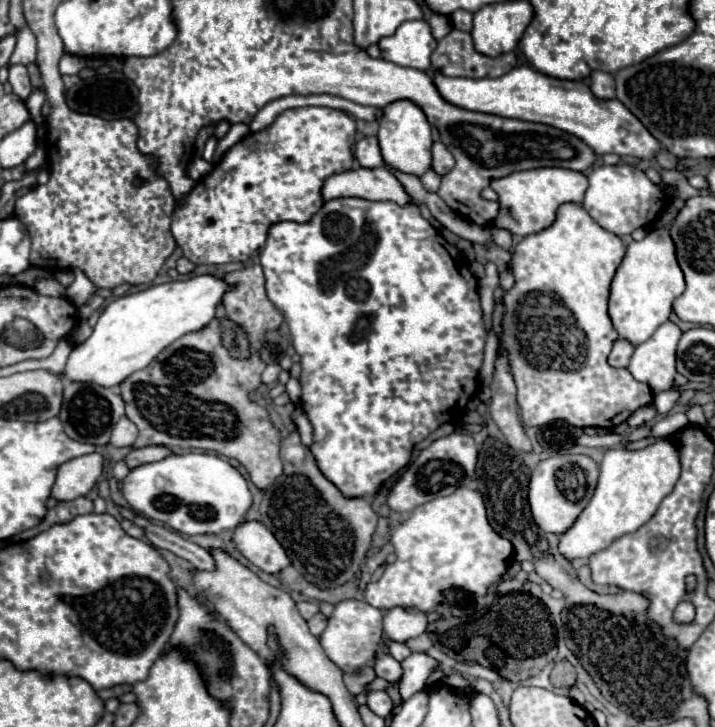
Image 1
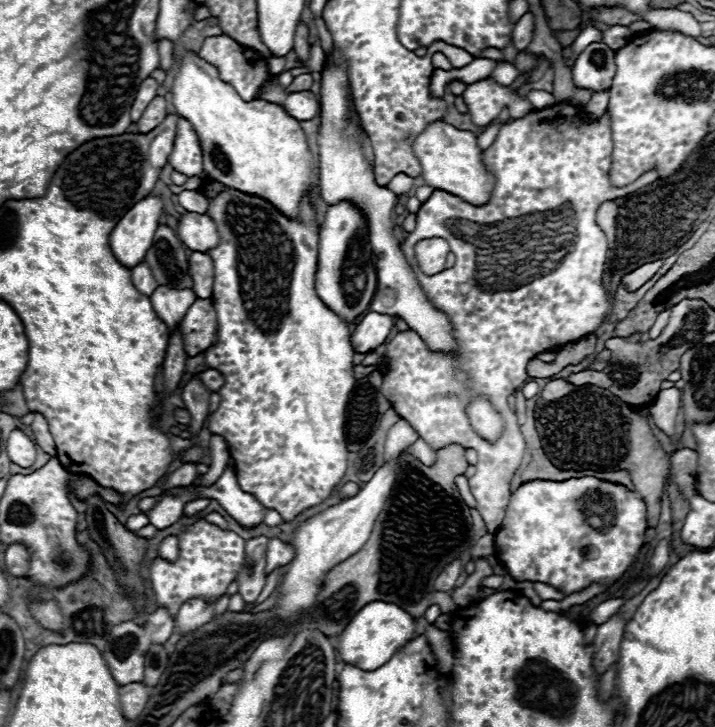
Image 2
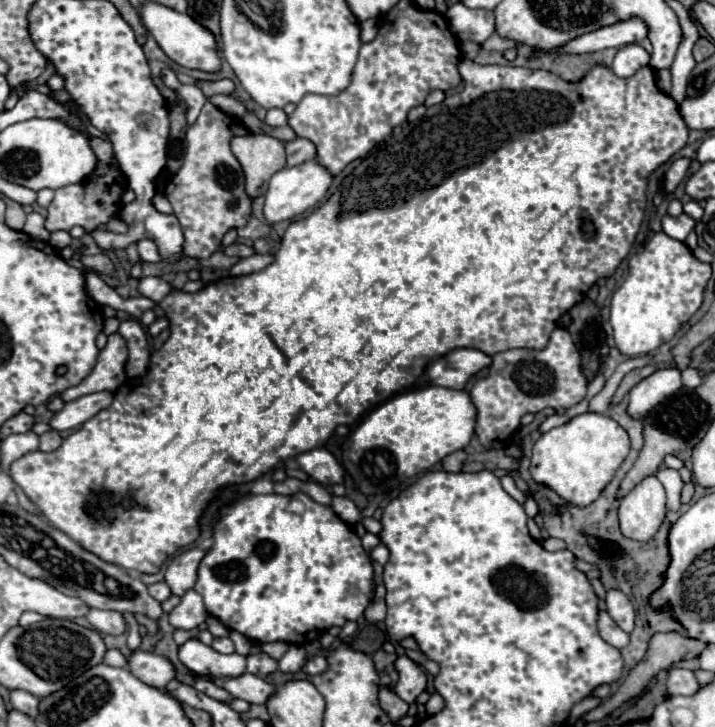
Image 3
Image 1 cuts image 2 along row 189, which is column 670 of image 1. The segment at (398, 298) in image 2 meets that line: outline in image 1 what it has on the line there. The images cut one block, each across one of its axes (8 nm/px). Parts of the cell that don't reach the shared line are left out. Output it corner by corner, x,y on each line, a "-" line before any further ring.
666,320
646,342
636,346
628,370
638,382
650,384
652,392
670,390
676,376
676,348
682,330

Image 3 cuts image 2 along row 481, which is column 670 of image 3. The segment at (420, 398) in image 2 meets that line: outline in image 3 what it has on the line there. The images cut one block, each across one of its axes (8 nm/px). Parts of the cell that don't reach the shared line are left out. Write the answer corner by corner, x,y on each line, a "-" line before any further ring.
660,468
656,472
656,478
662,482
664,490
666,490
666,496
668,496
668,502
666,502
666,508
670,512
678,512
680,510
680,492
682,492
682,478
676,470
670,470
670,468

